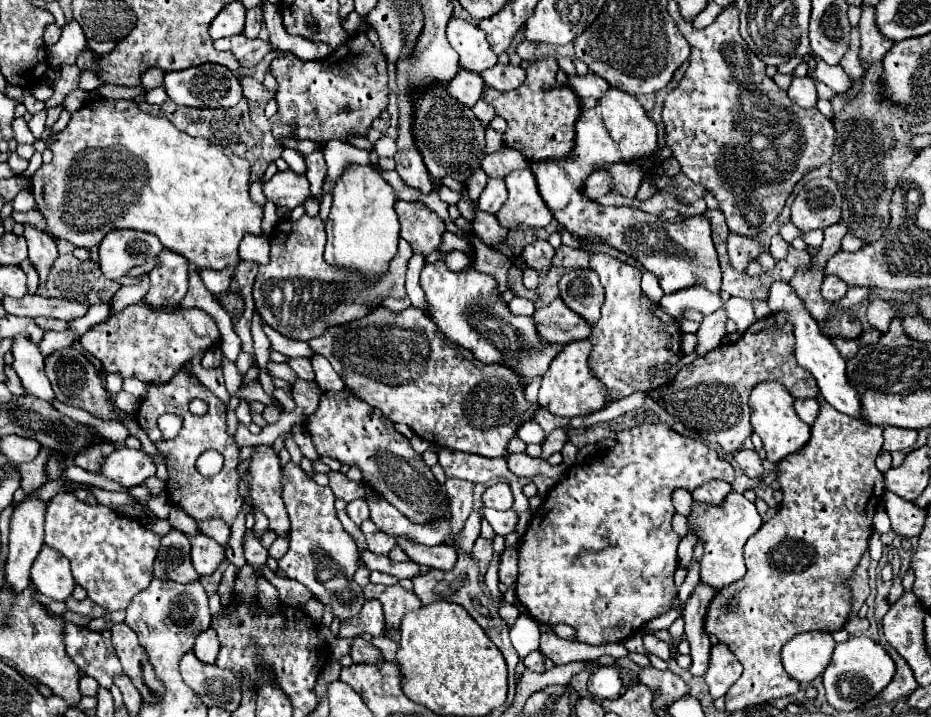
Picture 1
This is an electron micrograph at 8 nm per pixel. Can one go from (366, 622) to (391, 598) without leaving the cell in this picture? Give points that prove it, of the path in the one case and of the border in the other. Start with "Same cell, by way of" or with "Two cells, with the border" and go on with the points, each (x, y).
Two cells, with the border (367, 599), (376, 599), (377, 601), (380, 601), (381, 605), (383, 606), (385, 616), (385, 630), (383, 633), (383, 637)

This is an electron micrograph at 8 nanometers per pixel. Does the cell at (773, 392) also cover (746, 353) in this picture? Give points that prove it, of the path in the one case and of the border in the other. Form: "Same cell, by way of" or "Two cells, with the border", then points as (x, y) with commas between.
Two cells, with the border (753, 432), (748, 400), (751, 389), (758, 382), (779, 382), (795, 398)

